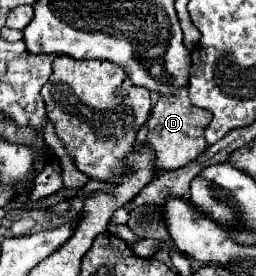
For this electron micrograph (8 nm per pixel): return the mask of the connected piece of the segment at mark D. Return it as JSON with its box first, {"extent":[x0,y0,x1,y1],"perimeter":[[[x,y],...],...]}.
{"extent":[146,92,212,172],"perimeter":[[[180,92],[180,96],[162,96],[156,106],[150,112],[150,118],[146,122],[148,126],[148,136],[146,136],[146,144],[152,148],[152,152],[156,154],[154,158],[154,166],[160,172],[168,172],[168,170],[176,170],[186,166],[188,162],[196,160],[204,150],[206,150],[206,142],[202,136],[202,130],[206,128],[206,124],[210,122],[212,114],[204,108],[194,106],[188,100],[188,92]]]}

